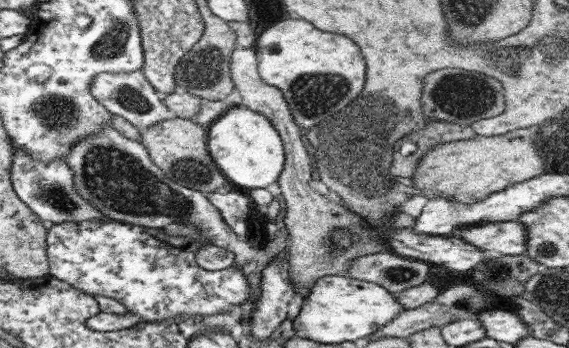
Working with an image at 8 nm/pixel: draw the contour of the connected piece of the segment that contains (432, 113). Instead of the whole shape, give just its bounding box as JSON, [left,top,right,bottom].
[421,68,505,125]

